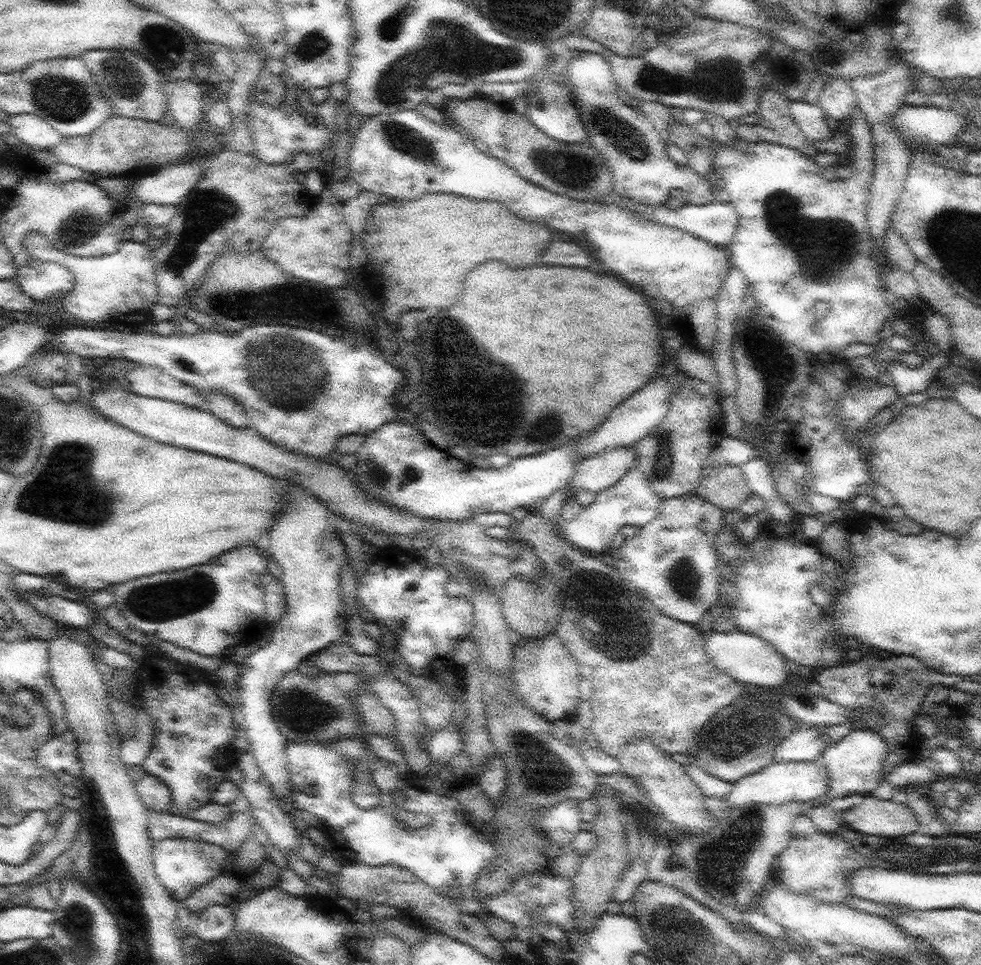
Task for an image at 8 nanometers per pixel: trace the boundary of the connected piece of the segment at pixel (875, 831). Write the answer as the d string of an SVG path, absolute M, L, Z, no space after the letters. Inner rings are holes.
M865 796L859 806L843 812L844 824L865 835L885 838L908 836L917 832L918 818L906 803Z

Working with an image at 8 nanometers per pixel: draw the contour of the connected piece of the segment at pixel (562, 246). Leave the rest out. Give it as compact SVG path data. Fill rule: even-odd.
M556 240L548 246L548 252L542 256L542 264L548 266L576 266L586 268L592 262L592 254L574 242Z

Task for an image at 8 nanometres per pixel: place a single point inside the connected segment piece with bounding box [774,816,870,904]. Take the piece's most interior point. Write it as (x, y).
(816, 863)

